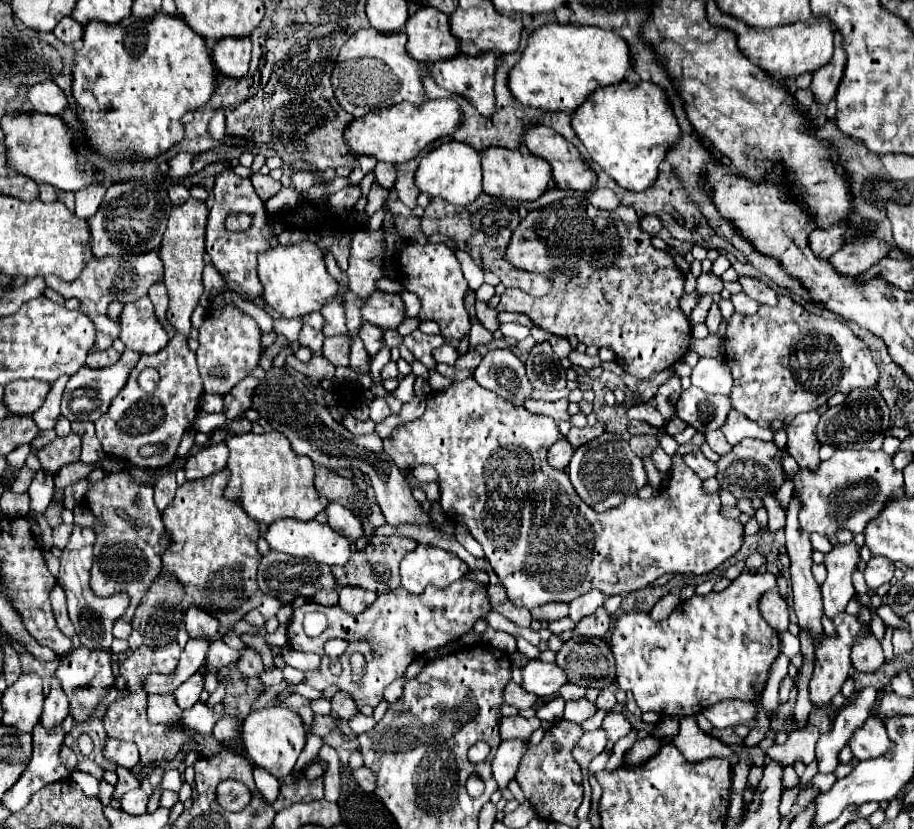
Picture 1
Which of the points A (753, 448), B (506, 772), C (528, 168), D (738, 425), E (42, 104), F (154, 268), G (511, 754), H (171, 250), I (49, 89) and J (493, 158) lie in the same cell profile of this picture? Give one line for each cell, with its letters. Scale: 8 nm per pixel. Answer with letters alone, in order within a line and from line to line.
A
B G
C J
D
E I
F
H

